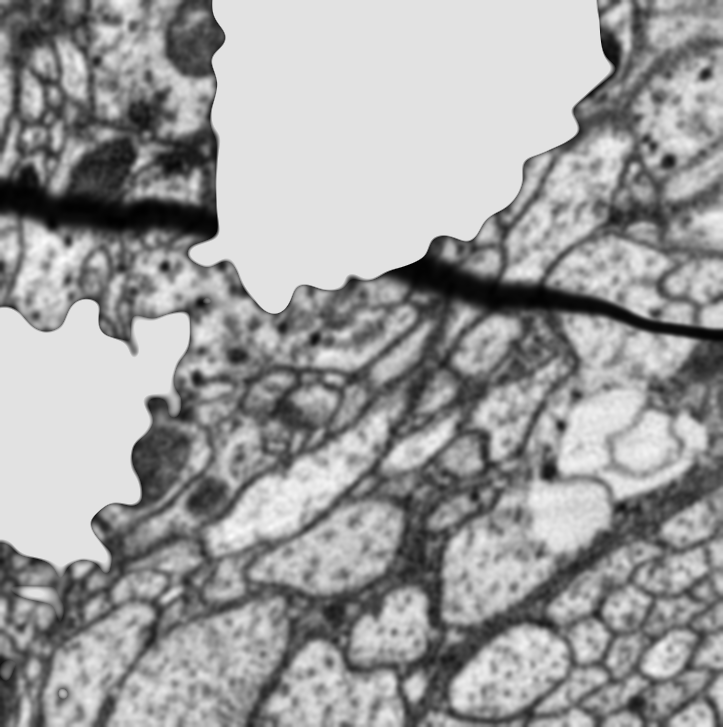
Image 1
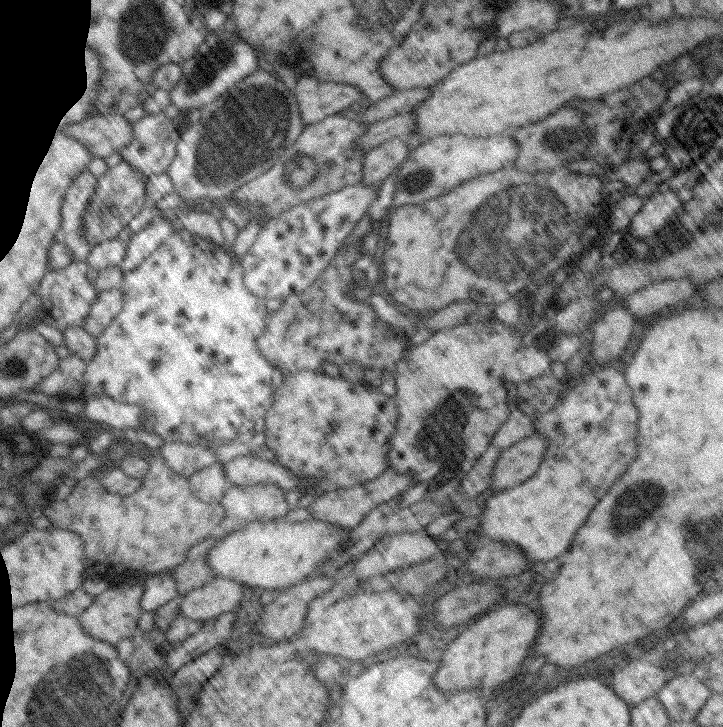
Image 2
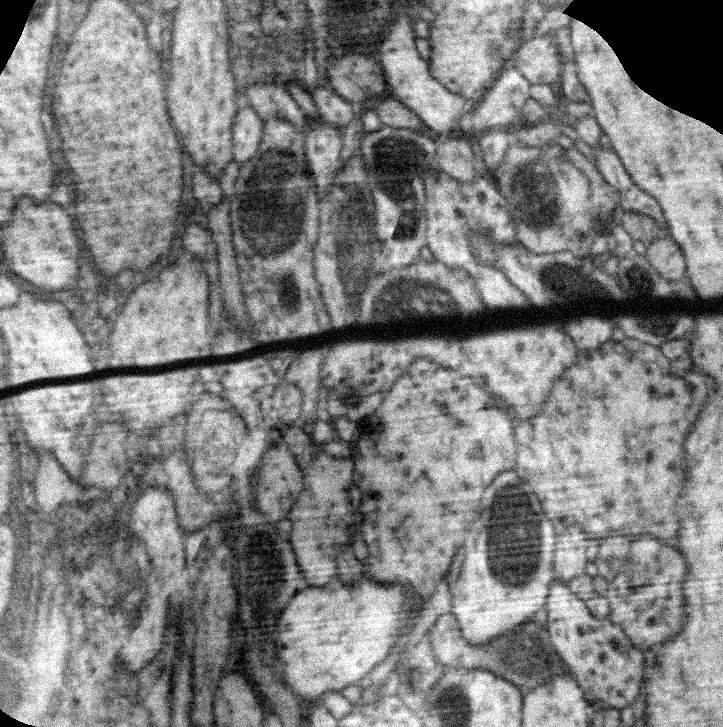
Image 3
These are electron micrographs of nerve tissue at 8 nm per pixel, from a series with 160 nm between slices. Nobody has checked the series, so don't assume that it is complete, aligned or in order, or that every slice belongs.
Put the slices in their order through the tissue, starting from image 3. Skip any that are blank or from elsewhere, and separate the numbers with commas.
3, 1, 2

